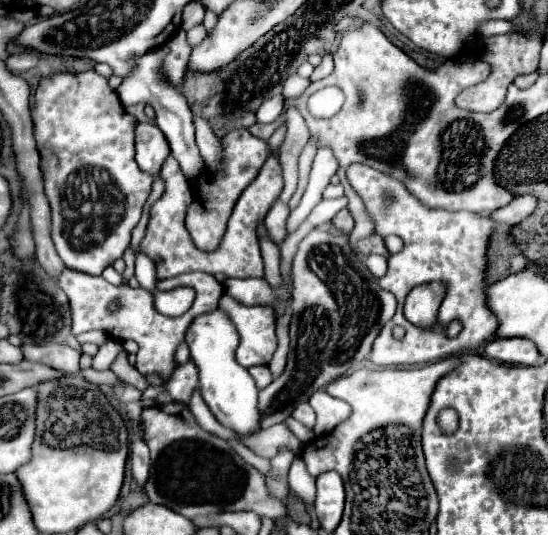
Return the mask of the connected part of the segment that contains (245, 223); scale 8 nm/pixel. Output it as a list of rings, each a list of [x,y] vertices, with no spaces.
[[[168,156],[162,164],[160,178],[164,180],[164,194],[160,200],[156,200],[150,208],[150,220],[146,226],[146,234],[140,242],[140,252],[144,252],[154,264],[160,280],[184,274],[184,272],[206,272],[206,274],[224,274],[232,278],[264,278],[264,266],[262,266],[262,252],[258,246],[256,226],[264,220],[266,212],[274,204],[274,200],[282,192],[282,166],[276,156],[270,156],[260,174],[254,178],[254,182],[242,192],[238,198],[232,216],[228,220],[226,234],[222,236],[220,248],[212,252],[198,250],[184,226],[186,208],[190,206],[194,194],[190,190],[190,184],[186,176],[182,174],[182,168],[174,156]]]

